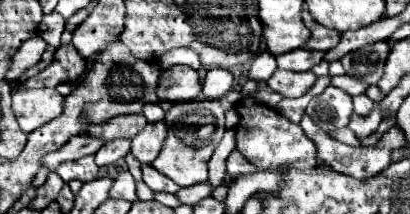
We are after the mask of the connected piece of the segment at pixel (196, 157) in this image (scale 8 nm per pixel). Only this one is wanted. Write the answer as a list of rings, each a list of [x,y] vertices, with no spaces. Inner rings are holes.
[[[233,89],[231,93],[227,93],[227,97],[195,99],[189,103],[173,105],[173,109],[165,117],[165,121],[169,125],[167,141],[165,141],[159,157],[155,159],[153,167],[157,171],[161,171],[163,175],[167,175],[169,179],[173,179],[179,187],[189,187],[189,185],[207,181],[207,163],[209,163],[209,159],[217,147],[217,141],[223,135],[223,127],[213,127],[213,129],[205,131],[205,127],[189,125],[189,121],[225,121],[225,111],[229,107],[235,107],[239,99],[241,99],[239,91]]]

